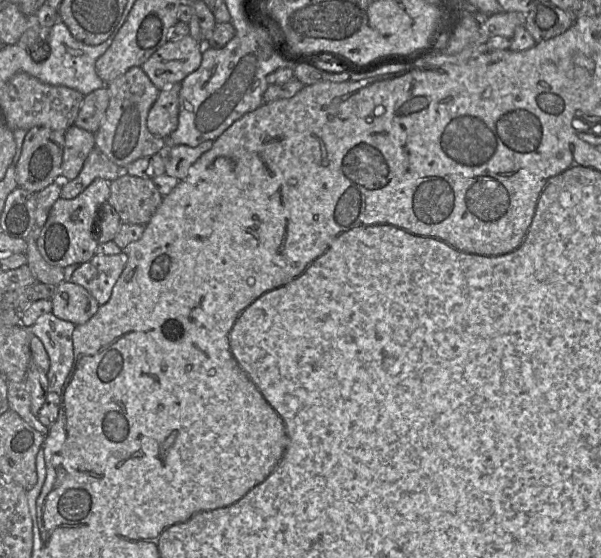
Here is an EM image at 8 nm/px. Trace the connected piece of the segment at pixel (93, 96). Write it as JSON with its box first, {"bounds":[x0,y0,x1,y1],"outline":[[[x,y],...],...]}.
{"bounds":[74,87,109,133],"outline":[[[106,87],[86,95],[74,125],[88,132],[96,133],[105,117],[108,104],[109,95]]]}

